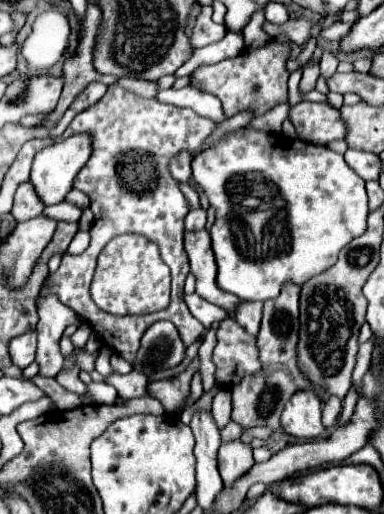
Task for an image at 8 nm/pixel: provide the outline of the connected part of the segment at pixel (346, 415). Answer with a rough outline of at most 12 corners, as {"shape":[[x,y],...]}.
{"shape":[[352,385],[342,405],[338,425],[350,421],[358,393]]}

